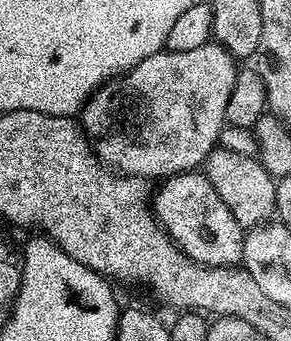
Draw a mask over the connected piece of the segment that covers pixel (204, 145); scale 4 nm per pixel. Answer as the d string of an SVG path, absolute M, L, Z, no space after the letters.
M213 41L202 45L202 49L189 49L187 53L165 49L146 57L115 82L105 83L89 97L78 115L79 122L87 125L96 156L105 167L122 175L171 177L199 168L207 155L216 150L220 132L226 126L226 101L230 101L230 93L234 93L236 63L226 48Z

